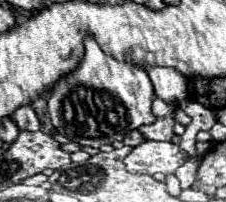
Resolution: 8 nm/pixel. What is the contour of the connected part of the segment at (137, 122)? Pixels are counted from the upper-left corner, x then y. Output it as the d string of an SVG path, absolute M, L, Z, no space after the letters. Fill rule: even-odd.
M87 36L83 44L83 60L71 74L55 82L47 102L55 130L81 146L101 148L105 144L121 142L129 130L155 122L155 114L151 112L155 92L149 74L141 66L107 56L91 36Z

